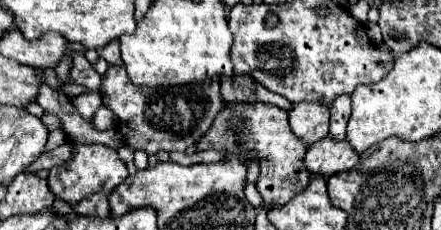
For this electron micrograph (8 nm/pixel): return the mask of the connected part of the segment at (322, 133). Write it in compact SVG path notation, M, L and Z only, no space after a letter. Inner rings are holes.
M295 104L289 124L293 134L311 146L329 136L329 108L321 108L321 104Z

